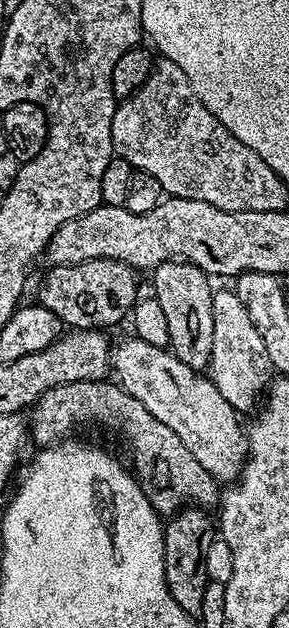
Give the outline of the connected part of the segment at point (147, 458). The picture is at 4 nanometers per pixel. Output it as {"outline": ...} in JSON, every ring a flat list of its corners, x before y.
{"outline":[[116,381,72,382,51,388,47,392,43,392,39,401,33,403,31,413,27,418,27,425,32,441,38,447,44,448,59,442,62,436,72,435,69,433,72,432,76,422,89,422,92,418,97,422,109,421,111,425,121,429,123,437,129,438,129,450,133,453,134,460,137,461,136,477,145,487,150,504,162,515,172,515,178,508,188,506,210,508,209,506,216,507,218,505,219,483,217,479,211,476,211,472,207,472,207,468,203,468,203,464,199,464,199,460,195,460,195,456,191,456,187,444,183,444,183,440,179,440,179,436,175,436,175,432,171,432,171,428,167,428,167,424,159,424,159,420,155,420,155,416,151,416,151,412,147,412,147,408,143,408,143,404,139,404,139,400,135,400,135,396,128,394]]}

